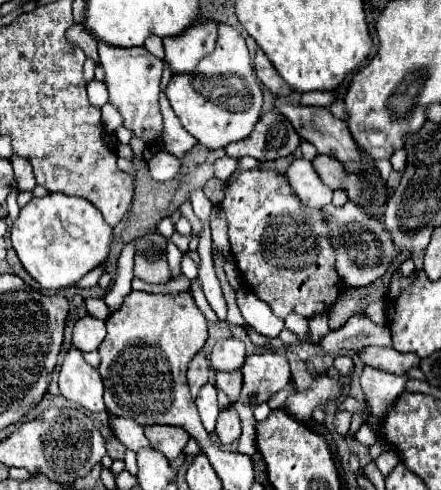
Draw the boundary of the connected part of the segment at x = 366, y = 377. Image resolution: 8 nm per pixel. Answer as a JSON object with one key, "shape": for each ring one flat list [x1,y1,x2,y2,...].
{"shape":[[364,368,360,376,360,384,366,396,366,402,372,410,372,416,384,416,386,406,392,398,396,398,400,392,404,392,408,382,408,376,394,376,390,372,382,372,376,368]]}

